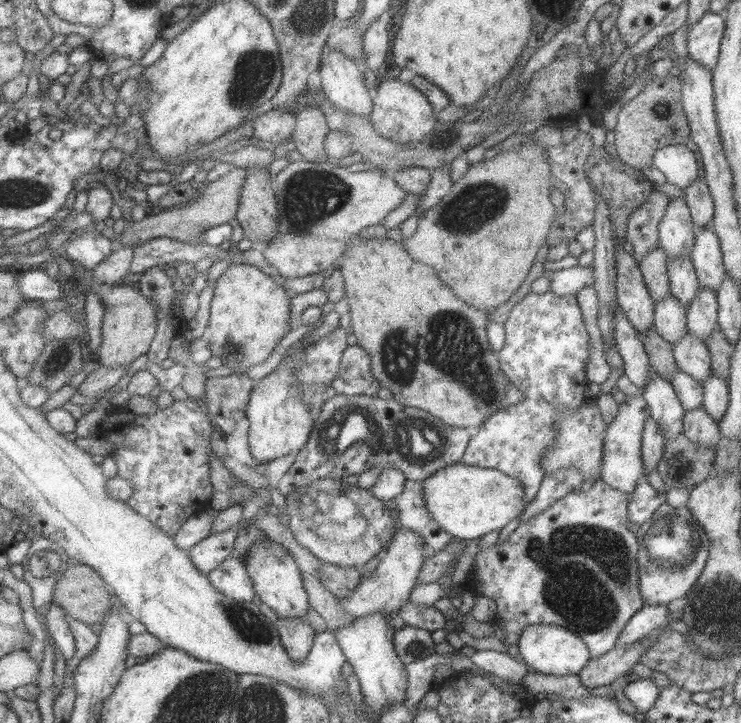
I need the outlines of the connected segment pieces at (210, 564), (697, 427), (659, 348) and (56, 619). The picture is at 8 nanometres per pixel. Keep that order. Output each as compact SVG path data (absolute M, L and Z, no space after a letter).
M238 527L227 532L211 535L196 546L191 556L200 570L210 574L222 566L234 552L241 530Z
M704 407L685 411L683 420L684 435L698 445L708 445L717 450L721 439L719 422L706 412Z
M654 325L650 326L650 329L646 329L646 333L642 337L651 370L656 371L658 376L666 381L672 382L672 375L679 369L674 358L673 346L664 340Z
M52 602L48 616L50 632L67 661L71 662L78 652L78 641L72 628L72 619L68 612L56 602Z

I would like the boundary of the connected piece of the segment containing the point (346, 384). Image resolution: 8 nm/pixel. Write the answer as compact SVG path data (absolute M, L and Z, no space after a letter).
M359 344L352 345L344 355L340 375L334 381L334 393L348 396L377 396L383 387L372 371L372 353Z

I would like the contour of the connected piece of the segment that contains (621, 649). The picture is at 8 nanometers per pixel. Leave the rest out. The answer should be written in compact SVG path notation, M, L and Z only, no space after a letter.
M636 642L614 647L600 655L600 658L591 658L577 675L582 685L589 689L610 685L619 676L630 676L632 668L641 662L640 658L648 648L647 645Z

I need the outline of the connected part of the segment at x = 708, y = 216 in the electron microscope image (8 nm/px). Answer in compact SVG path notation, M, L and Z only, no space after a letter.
M703 176L698 177L684 190L686 191L685 201L690 209L694 230L697 233L711 224L714 216L714 201Z

